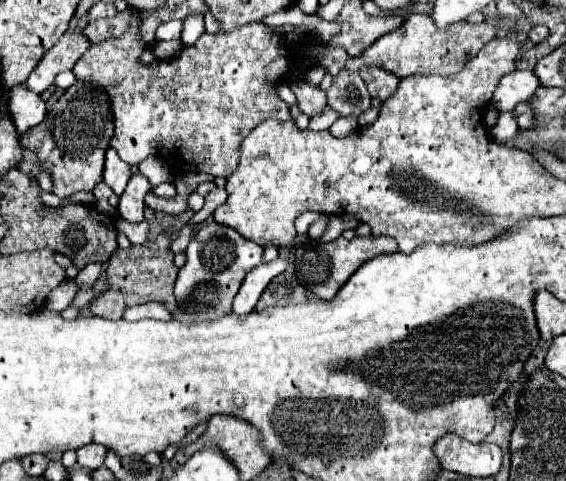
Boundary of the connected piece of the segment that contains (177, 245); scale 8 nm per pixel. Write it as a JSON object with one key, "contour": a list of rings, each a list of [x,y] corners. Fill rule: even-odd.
{"contour":[[[185,225],[179,232],[178,237],[174,237],[174,241],[170,243],[170,251],[176,255],[176,253],[180,253],[180,251],[184,251],[184,247],[188,245],[188,241],[191,240],[191,236],[193,235],[193,231],[196,228],[196,225]],[[185,227],[188,227],[187,229]]]}

